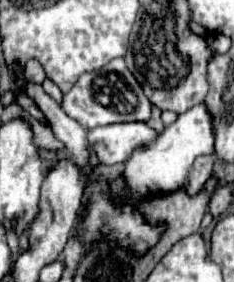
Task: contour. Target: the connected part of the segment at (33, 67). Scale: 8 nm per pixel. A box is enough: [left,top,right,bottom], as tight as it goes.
[25,59,45,83]

